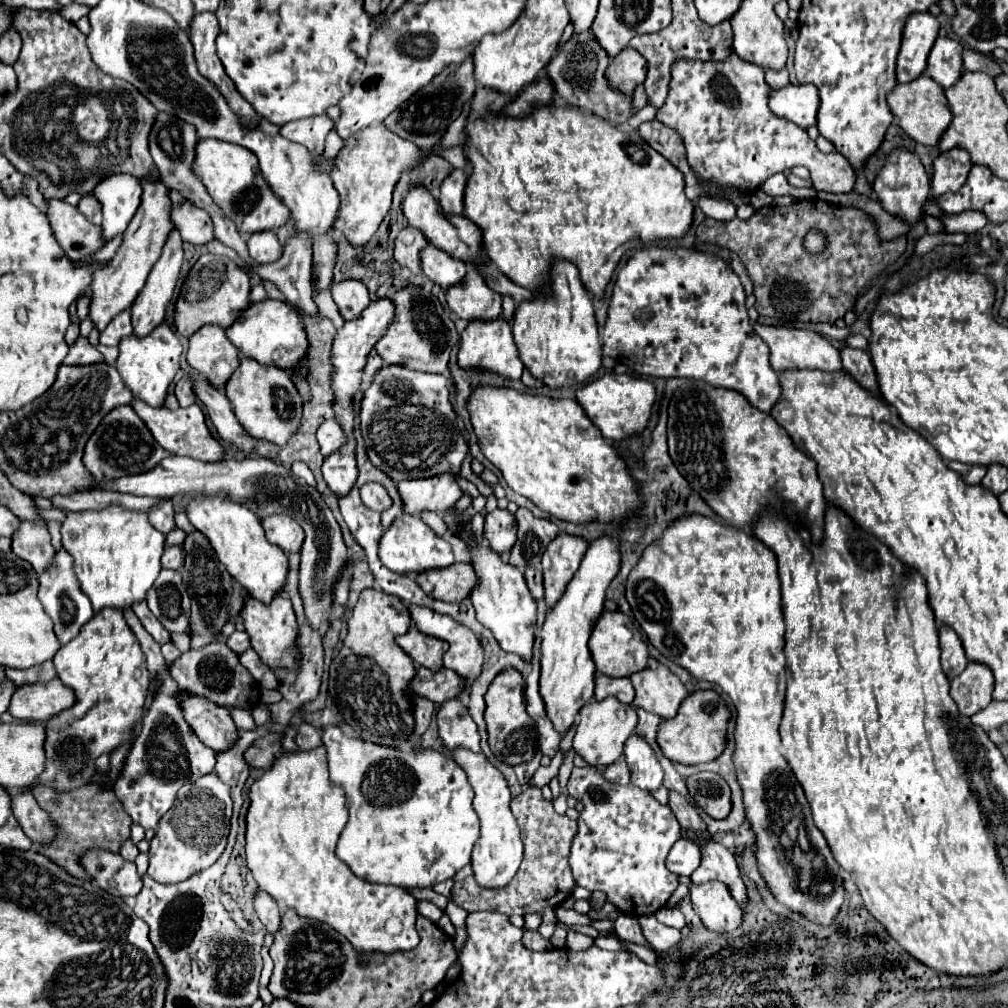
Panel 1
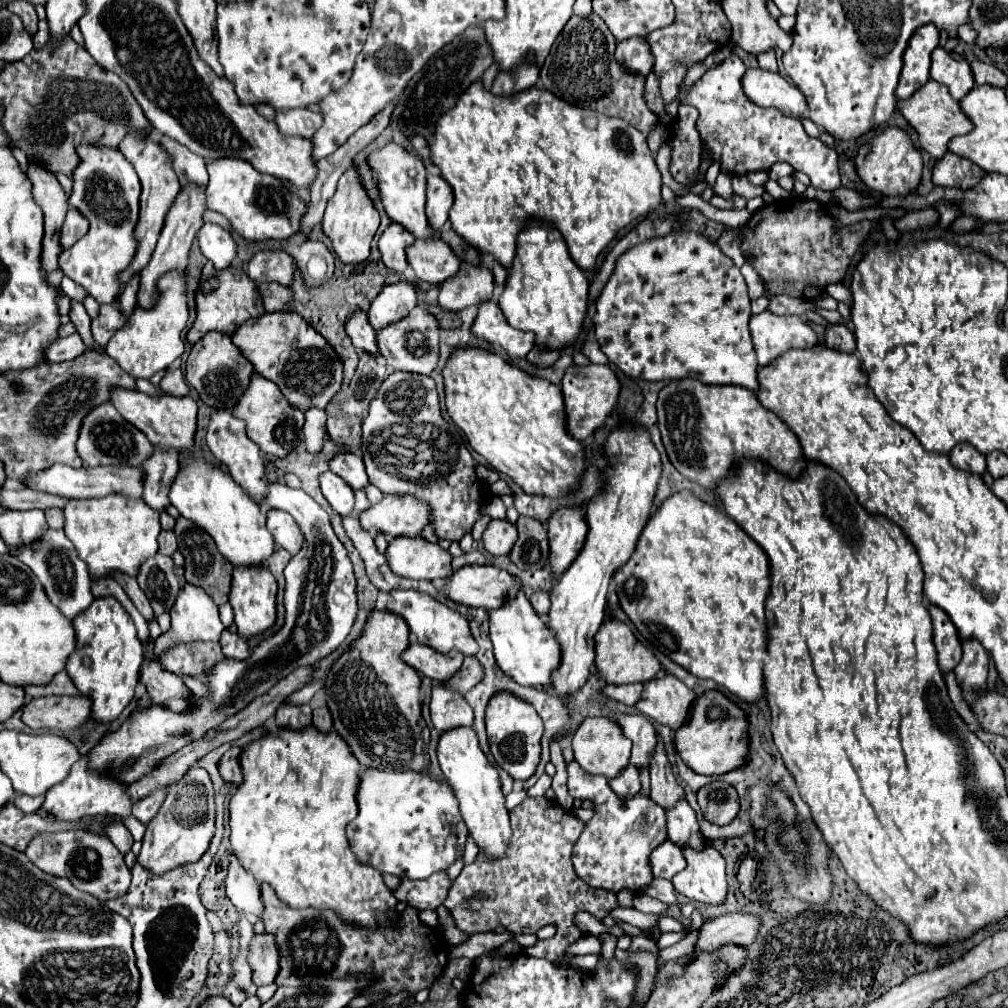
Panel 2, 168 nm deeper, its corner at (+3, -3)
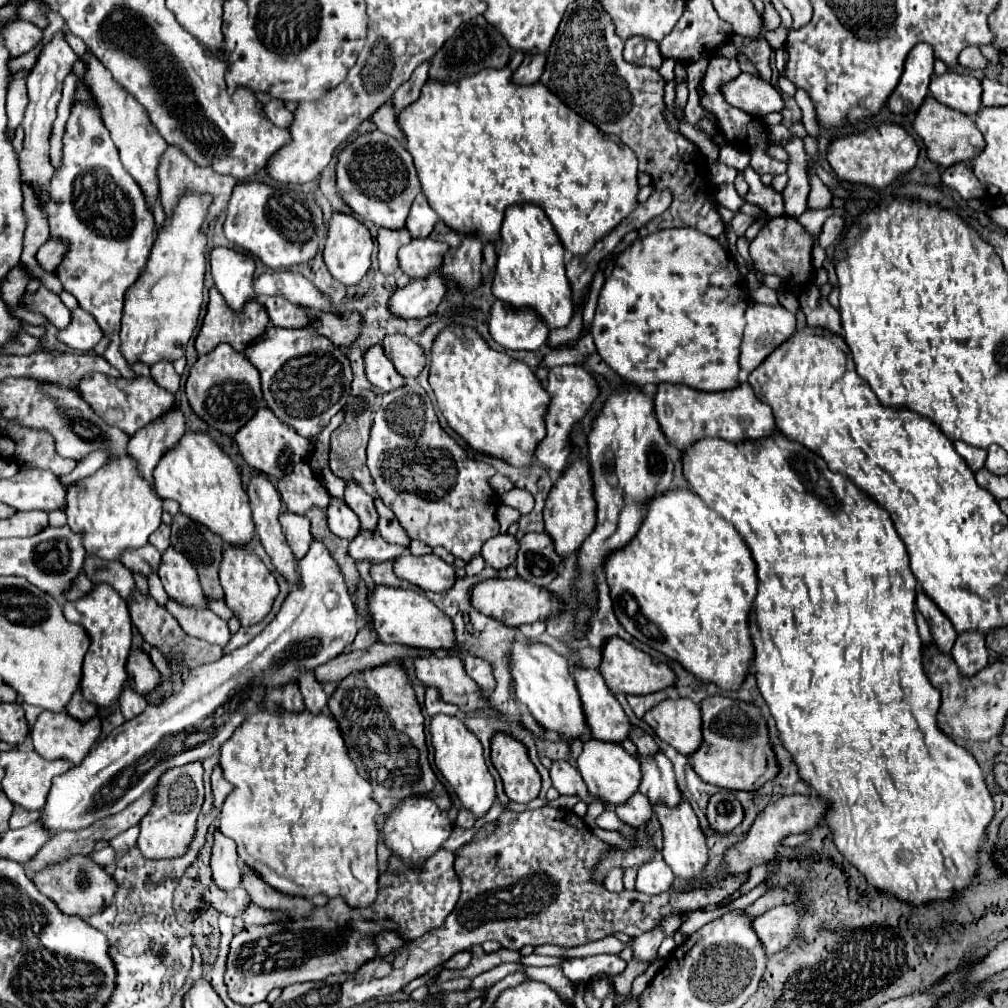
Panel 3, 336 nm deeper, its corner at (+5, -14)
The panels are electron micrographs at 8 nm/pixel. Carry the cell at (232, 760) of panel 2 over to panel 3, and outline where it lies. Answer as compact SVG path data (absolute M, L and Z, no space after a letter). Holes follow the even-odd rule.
M216 765L214 771L212 771L212 793L214 793L214 805L220 807L224 803L224 799L230 795L232 791L232 785L224 779L222 775L222 767Z

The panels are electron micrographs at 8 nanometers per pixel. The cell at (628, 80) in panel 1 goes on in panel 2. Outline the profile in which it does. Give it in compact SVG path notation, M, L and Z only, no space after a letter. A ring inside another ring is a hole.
M646 38L620 40L616 46L616 56L618 60L622 60L622 64L626 64L626 68L630 68L630 72L638 72L642 76L650 74L654 66L654 56Z

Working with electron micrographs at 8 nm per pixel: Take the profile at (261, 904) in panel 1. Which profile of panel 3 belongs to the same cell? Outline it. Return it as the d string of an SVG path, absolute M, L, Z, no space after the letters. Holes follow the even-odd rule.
M216 831L216 835L214 835L214 849L212 849L210 867L212 867L214 883L222 891L234 891L236 887L240 887L242 865L238 861L236 843L232 843L232 839L224 837L220 831Z

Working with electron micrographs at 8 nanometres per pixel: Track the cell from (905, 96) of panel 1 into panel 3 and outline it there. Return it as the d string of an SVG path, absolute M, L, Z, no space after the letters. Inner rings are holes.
M930 95L924 99L922 107L918 109L912 121L912 127L922 137L928 151L928 159L942 167L950 167L960 161L970 161L984 149L984 139L976 129L976 123L968 115L952 111L950 107L944 107L940 101L932 99Z

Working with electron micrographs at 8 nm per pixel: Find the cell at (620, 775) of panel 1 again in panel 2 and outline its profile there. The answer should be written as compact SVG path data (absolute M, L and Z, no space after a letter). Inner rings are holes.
M630 764L630 768L626 768L626 772L622 772L622 776L618 776L618 780L610 780L610 786L620 798L636 796L640 792L638 770Z

